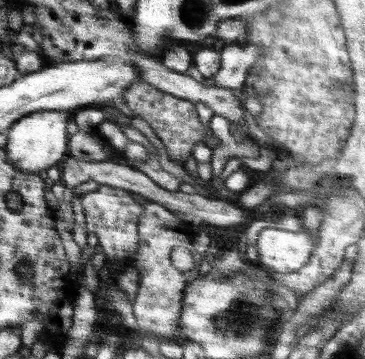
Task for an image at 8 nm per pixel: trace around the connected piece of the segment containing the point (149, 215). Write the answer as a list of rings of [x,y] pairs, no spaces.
[[[148,201],[142,204],[144,212],[140,213],[139,238],[140,248],[136,249],[136,268],[139,272],[139,285],[133,304],[138,330],[142,335],[154,338],[178,338],[177,330],[180,314],[183,312],[184,289],[187,284],[198,279],[198,272],[192,270],[178,270],[172,266],[170,253],[176,246],[192,250],[193,235],[190,226],[172,210],[160,203]]]

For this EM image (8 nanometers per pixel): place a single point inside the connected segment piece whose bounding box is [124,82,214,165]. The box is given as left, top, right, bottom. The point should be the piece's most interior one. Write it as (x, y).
(175, 121)

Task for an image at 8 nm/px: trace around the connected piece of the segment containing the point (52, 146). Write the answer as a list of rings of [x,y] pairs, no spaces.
[[[40,111],[20,118],[8,127],[8,141],[3,146],[8,162],[20,173],[38,175],[42,170],[56,166],[68,152],[68,114],[66,111]]]

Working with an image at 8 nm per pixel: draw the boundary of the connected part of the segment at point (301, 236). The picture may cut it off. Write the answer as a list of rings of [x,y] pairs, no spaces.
[[[264,228],[256,238],[257,263],[278,272],[297,271],[310,260],[316,244],[315,233]]]

